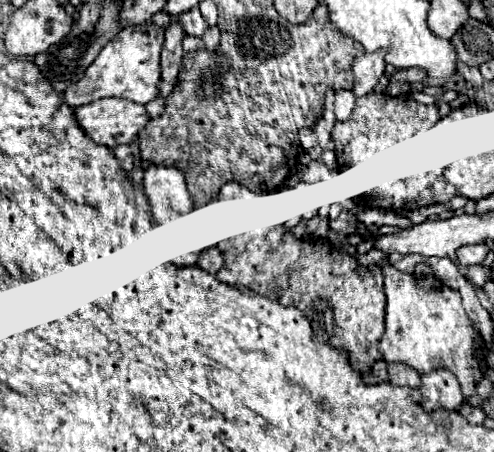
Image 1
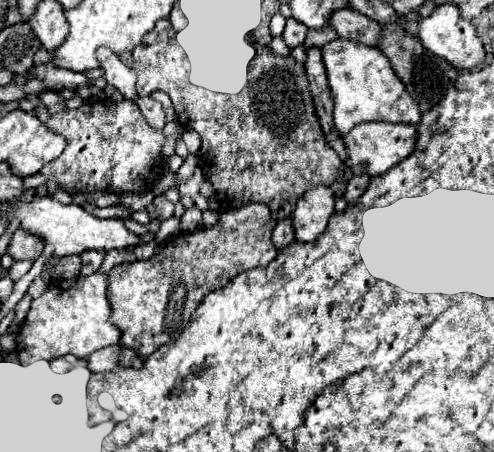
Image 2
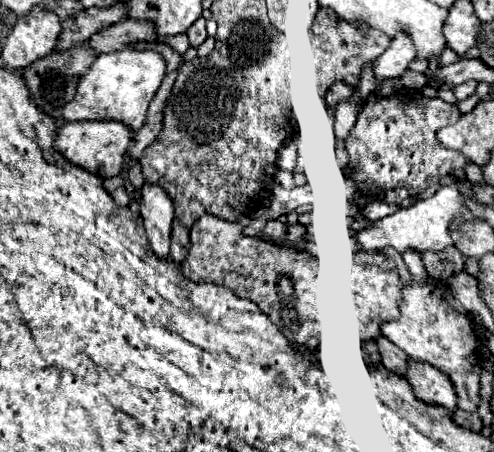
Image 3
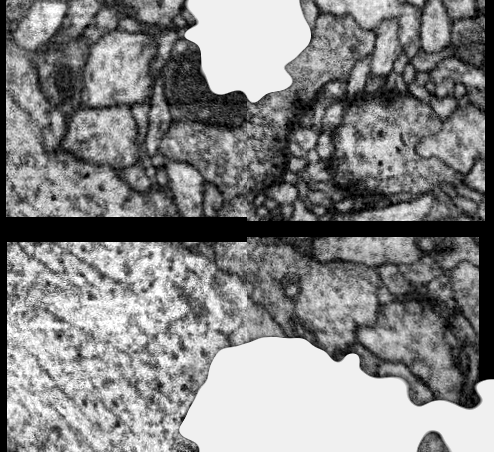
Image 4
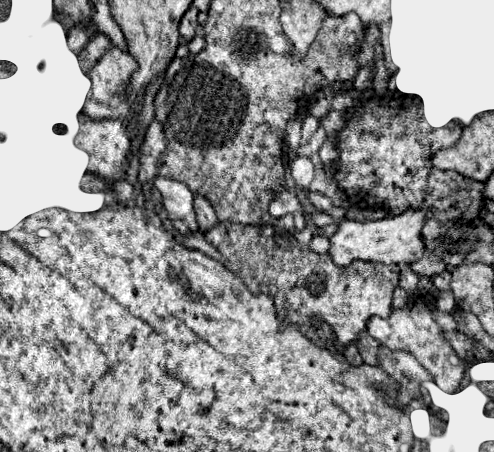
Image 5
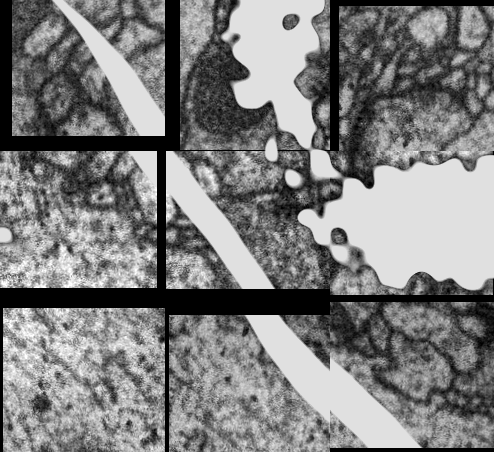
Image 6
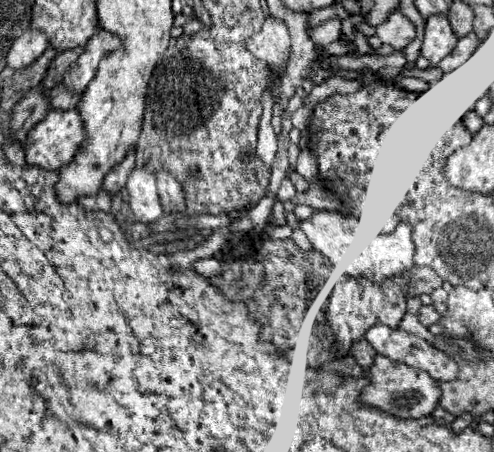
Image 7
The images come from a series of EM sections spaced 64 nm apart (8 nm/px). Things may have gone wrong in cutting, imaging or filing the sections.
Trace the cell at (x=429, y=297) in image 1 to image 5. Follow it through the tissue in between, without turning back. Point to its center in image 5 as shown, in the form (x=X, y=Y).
(x=413, y=329)

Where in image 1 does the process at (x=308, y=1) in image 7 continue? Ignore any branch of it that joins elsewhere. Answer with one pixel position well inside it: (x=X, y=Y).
(x=293, y=0)

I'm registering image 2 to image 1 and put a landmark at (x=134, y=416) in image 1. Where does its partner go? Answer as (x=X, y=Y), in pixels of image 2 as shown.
(x=367, y=416)

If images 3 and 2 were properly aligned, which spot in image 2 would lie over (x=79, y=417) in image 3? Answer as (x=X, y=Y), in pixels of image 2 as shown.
(x=386, y=423)

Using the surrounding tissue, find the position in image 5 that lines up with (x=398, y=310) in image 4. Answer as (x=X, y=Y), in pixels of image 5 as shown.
(x=408, y=302)

